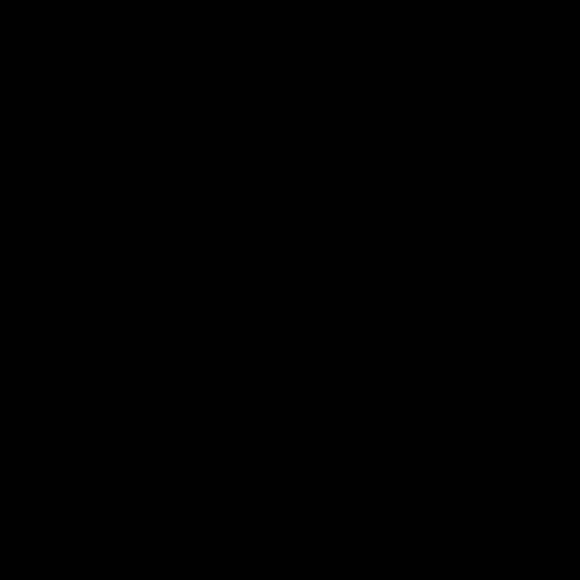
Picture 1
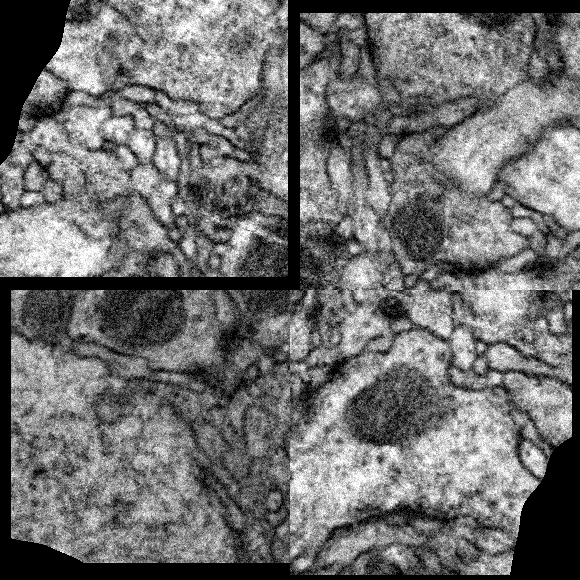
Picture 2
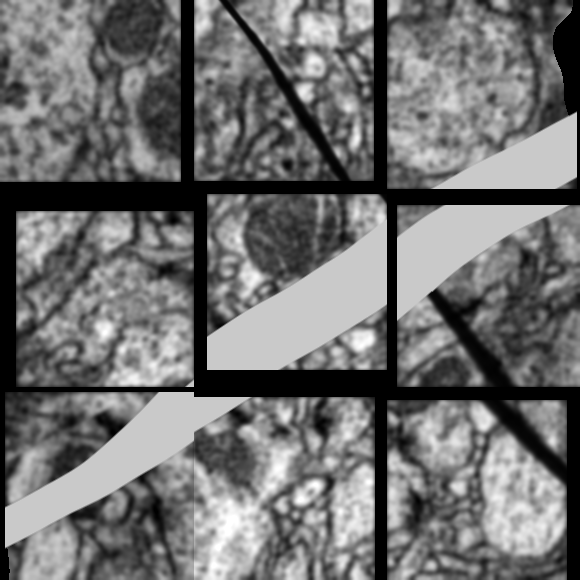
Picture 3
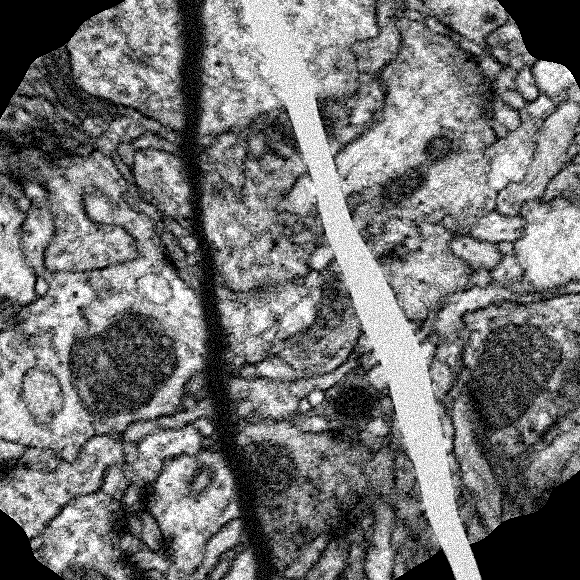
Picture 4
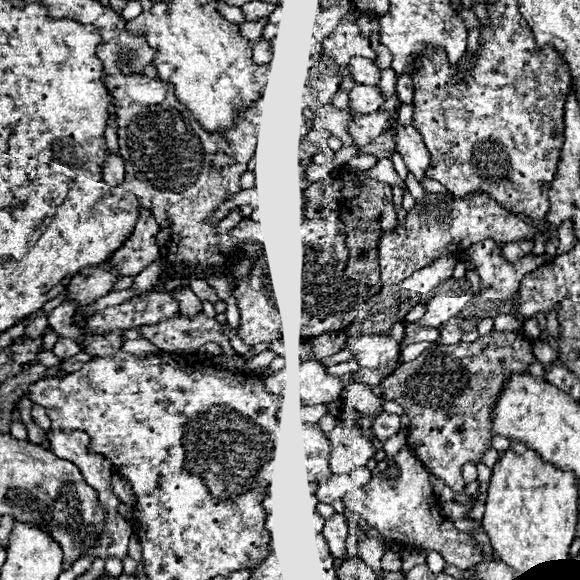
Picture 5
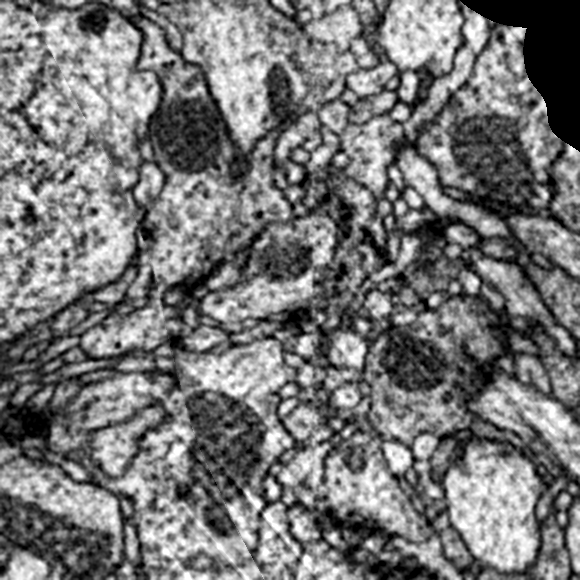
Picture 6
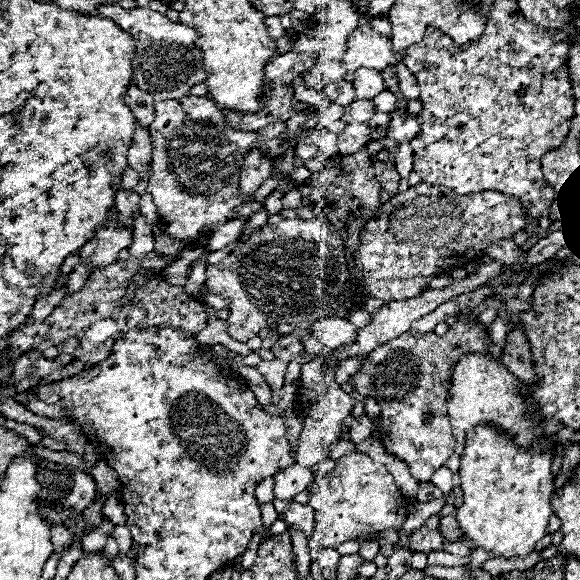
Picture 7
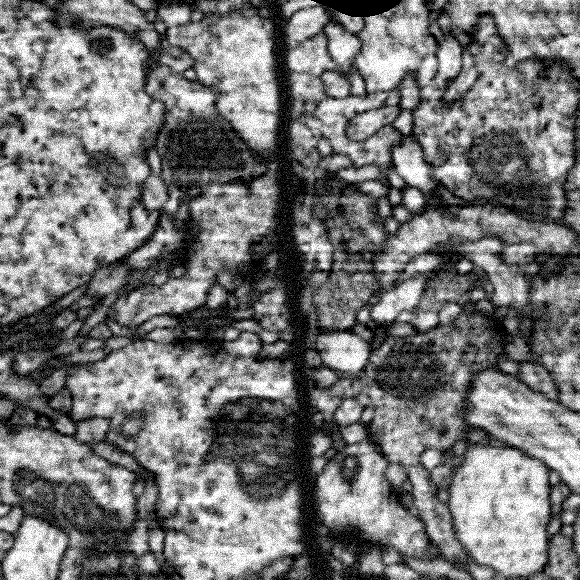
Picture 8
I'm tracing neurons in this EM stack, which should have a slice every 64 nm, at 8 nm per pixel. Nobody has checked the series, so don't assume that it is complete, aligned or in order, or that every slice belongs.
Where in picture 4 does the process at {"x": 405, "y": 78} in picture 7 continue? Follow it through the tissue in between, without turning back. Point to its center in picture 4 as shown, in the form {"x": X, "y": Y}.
{"x": 508, "y": 272}

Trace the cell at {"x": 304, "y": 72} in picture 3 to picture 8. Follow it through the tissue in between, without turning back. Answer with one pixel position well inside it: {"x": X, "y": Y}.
{"x": 338, "y": 88}

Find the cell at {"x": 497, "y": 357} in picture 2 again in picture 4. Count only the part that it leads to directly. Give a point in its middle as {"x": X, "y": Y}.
{"x": 115, "y": 485}

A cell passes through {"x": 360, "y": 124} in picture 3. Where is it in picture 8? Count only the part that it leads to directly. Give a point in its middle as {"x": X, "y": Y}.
{"x": 414, "y": 200}

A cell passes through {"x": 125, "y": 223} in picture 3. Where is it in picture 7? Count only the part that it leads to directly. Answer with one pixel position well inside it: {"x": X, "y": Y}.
{"x": 104, "y": 250}

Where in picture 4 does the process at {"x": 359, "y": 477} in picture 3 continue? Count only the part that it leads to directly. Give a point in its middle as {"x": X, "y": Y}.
{"x": 187, "y": 501}

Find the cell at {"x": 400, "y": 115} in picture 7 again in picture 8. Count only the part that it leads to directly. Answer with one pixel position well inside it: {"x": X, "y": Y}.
{"x": 408, "y": 158}

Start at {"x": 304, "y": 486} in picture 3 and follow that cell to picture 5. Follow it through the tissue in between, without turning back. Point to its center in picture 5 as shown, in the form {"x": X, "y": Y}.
{"x": 337, "y": 486}

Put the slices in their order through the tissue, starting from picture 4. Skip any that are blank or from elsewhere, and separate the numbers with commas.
4, 6, 8, 5, 2, 7, 3

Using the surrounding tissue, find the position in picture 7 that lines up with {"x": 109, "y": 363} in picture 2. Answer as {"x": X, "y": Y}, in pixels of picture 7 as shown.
{"x": 138, "y": 143}

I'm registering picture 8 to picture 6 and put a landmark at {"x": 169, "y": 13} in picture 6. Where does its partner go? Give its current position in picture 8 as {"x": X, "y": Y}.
{"x": 181, "y": 36}

